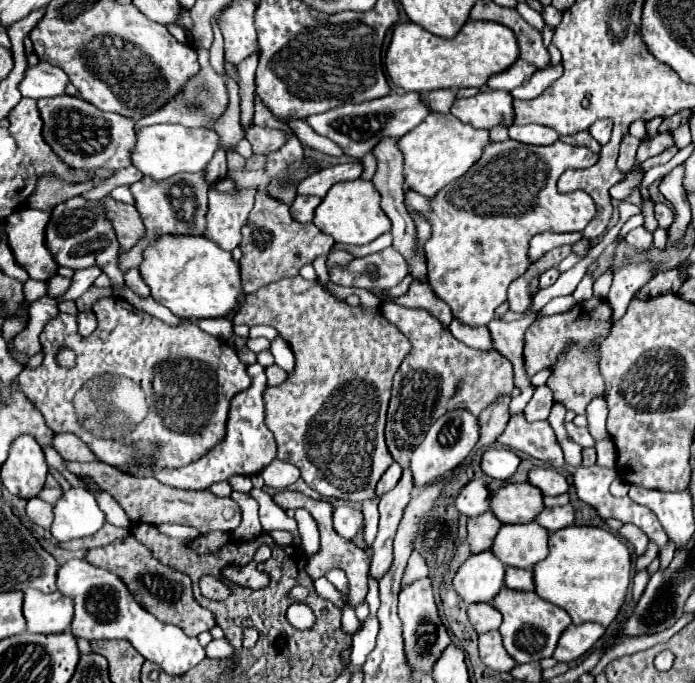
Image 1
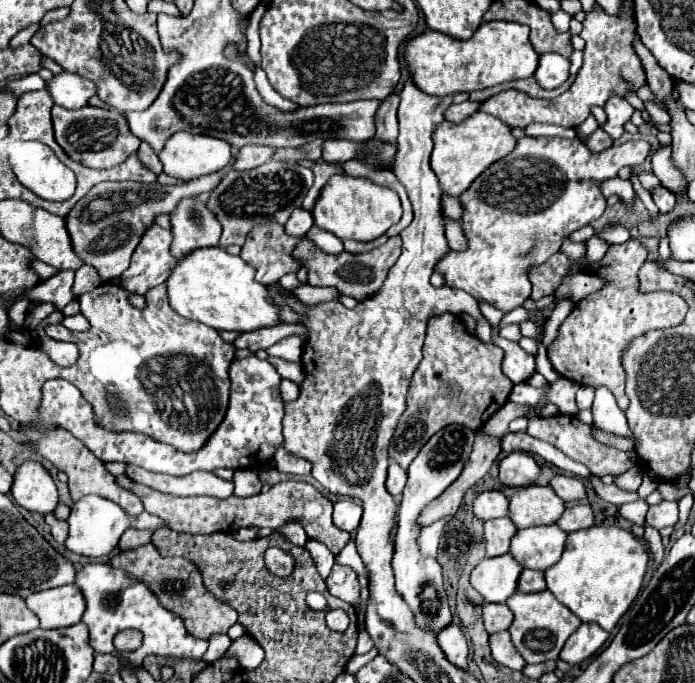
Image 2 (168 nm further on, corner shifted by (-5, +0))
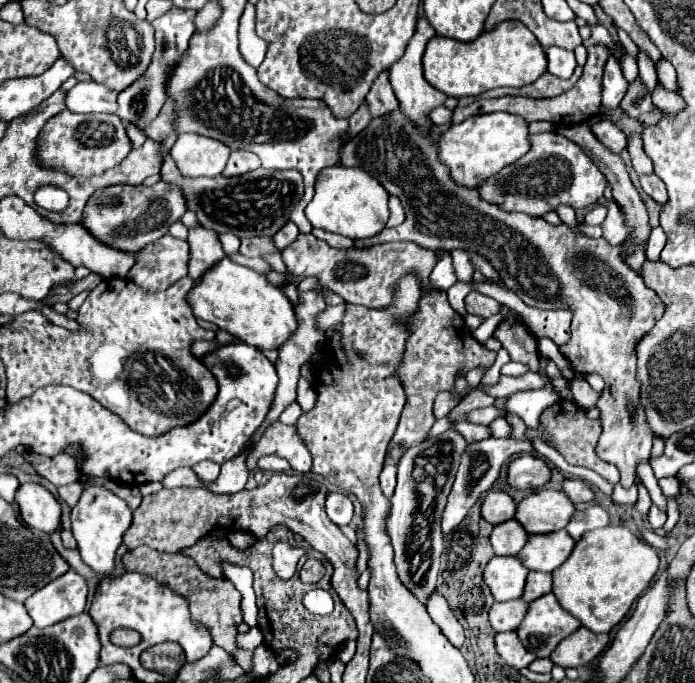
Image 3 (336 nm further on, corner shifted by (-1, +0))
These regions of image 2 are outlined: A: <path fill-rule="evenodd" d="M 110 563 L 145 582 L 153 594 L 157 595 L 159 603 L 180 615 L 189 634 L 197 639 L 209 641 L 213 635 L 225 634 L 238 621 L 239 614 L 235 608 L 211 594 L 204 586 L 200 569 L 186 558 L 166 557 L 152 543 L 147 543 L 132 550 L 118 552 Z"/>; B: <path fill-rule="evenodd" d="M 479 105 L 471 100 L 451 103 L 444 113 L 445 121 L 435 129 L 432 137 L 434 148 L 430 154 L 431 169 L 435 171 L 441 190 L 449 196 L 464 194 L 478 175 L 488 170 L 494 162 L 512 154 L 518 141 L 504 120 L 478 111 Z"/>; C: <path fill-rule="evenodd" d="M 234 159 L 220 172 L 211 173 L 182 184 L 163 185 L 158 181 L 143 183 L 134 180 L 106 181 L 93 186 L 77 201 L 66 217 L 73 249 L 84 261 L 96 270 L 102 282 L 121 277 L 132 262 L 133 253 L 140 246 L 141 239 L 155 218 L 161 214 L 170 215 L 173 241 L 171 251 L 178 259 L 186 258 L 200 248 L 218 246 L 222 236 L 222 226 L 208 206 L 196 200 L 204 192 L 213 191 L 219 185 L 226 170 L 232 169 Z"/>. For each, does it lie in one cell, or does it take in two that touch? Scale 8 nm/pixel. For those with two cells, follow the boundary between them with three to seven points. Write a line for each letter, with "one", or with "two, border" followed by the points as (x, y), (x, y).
A: one
B: two, border (477, 111), (458, 123), (445, 121)
C: two, border (195, 197), (186, 197), (170, 215)

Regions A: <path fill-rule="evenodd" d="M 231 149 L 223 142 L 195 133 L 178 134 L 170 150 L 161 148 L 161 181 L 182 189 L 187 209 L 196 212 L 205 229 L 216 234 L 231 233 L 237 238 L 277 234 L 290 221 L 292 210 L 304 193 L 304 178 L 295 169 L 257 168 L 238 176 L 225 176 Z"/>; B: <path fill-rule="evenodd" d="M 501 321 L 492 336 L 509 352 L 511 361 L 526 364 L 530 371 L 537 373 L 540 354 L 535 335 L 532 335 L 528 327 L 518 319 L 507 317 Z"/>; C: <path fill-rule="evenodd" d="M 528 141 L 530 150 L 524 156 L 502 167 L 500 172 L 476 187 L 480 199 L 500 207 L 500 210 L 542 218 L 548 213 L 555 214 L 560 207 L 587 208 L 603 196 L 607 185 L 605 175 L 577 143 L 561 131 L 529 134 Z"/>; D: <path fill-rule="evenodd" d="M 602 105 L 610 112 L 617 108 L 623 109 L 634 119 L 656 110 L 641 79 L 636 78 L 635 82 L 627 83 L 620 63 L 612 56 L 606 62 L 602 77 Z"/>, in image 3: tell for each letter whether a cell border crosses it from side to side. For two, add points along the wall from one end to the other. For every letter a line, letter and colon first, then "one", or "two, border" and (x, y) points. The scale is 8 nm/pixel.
A: two, border (168, 150), (176, 168), (187, 177), (198, 178), (223, 173)
B: one
C: one
D: two, border (628, 83), (619, 104), (620, 107)

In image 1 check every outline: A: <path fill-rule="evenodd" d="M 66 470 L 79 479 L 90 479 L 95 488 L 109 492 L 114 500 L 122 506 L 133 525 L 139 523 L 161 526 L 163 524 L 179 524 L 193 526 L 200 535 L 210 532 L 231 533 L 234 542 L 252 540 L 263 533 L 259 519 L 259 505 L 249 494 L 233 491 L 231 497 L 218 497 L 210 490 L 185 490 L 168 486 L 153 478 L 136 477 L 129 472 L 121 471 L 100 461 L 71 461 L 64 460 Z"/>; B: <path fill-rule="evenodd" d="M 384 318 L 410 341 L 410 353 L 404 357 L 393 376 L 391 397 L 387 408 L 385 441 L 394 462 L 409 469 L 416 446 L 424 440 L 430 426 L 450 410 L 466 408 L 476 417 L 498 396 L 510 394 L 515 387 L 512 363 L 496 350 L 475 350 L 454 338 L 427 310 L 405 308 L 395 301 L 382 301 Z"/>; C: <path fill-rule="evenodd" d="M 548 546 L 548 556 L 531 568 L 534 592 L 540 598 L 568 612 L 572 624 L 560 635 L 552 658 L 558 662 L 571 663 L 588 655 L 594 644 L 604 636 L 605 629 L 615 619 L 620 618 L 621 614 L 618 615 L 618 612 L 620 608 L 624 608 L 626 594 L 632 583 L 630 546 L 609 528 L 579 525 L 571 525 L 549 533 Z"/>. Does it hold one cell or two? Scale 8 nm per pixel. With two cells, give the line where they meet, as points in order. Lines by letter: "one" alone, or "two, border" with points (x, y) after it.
A: two, border (231, 496), (239, 506), (241, 513), (240, 521), (231, 533)
B: one
C: two, border (572, 624), (597, 622), (604, 629)

